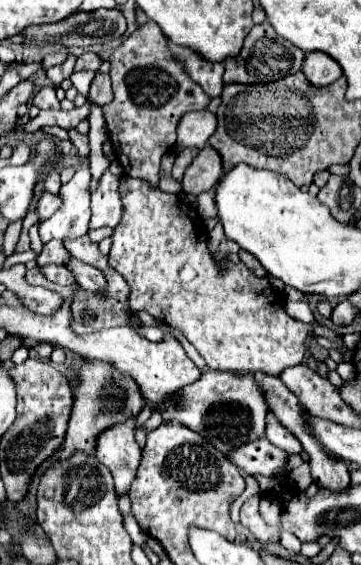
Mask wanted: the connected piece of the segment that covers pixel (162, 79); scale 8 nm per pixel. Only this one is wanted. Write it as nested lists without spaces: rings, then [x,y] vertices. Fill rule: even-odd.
[[[147,21],[133,31],[117,49],[111,51],[109,61],[115,97],[101,109],[117,161],[125,175],[143,179],[151,187],[157,187],[161,157],[165,151],[171,151],[177,141],[177,123],[187,111],[205,109],[211,99],[203,89],[199,89],[199,85],[195,85],[195,81],[191,81],[191,77],[187,77],[187,71],[169,51],[167,37],[155,21]]]

